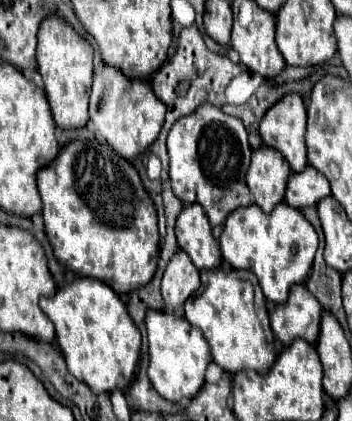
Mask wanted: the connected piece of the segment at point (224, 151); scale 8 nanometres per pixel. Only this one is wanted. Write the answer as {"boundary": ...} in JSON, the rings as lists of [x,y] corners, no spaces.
{"boundary":[[[202,104],[192,114],[178,118],[168,134],[172,190],[184,204],[202,204],[212,226],[224,224],[230,212],[252,204],[252,194],[244,180],[250,154],[252,148],[242,120],[224,114],[212,104]]]}

